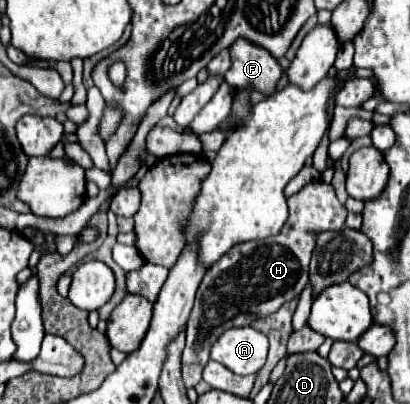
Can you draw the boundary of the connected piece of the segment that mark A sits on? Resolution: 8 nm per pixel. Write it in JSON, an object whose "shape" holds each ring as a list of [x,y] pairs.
{"shape":[[[252,326],[230,328],[220,334],[210,350],[210,360],[224,364],[234,374],[256,374],[268,354],[268,338]]]}

